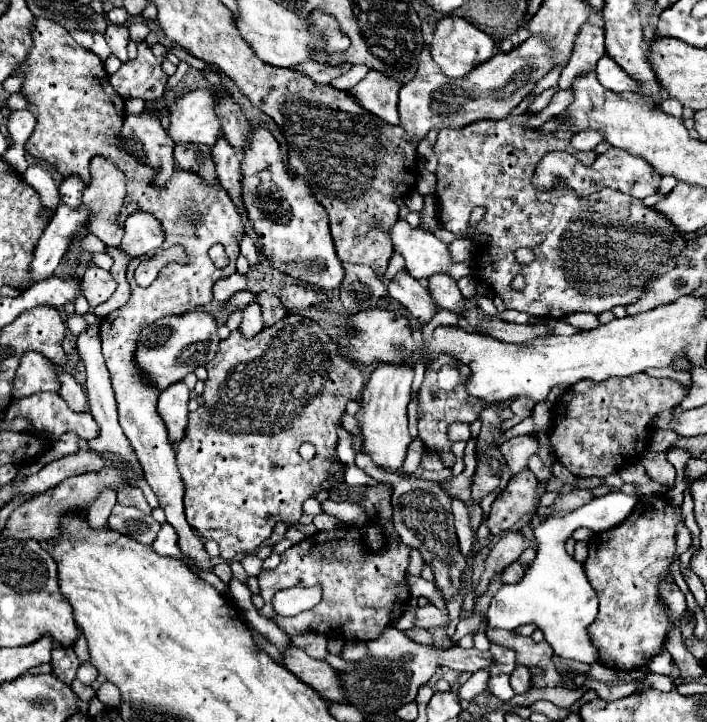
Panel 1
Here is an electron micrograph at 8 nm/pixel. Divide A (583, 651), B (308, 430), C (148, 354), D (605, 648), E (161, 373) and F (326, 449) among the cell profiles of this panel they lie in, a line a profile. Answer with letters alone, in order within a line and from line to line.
A
B F
C E
D

